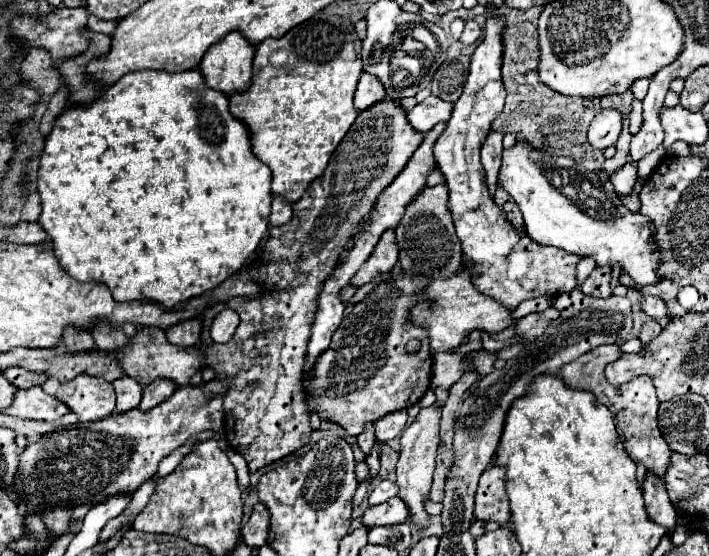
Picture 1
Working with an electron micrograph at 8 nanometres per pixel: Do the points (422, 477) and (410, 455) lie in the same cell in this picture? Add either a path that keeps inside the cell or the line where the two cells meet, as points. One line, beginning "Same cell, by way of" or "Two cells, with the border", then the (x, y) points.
Same cell, by way of (420, 464)

